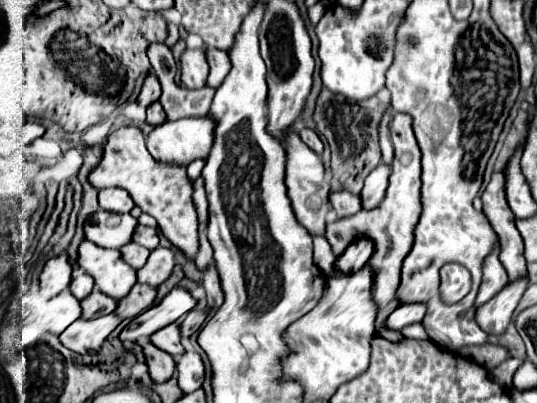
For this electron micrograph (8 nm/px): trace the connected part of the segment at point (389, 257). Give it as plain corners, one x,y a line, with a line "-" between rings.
396,113
390,123
390,139
394,145
394,161
392,161
392,175
390,175
390,185
386,191
386,197
382,205
374,213
364,213
364,209
358,215
338,219
334,223
328,223
326,227
326,239
331,245
336,257
339,257
346,248
358,237
358,235
368,235
376,243
376,251
370,259
370,265
374,269
374,285
372,285
372,297
378,305
378,317
376,317
376,331
380,337
388,341
400,341
404,339
402,333
388,331
384,327
386,317
400,305
396,299
396,289
400,283
400,267
408,251
412,249
412,239
414,239
414,227
420,219
422,205
420,205
420,149
412,131
412,117
406,113

